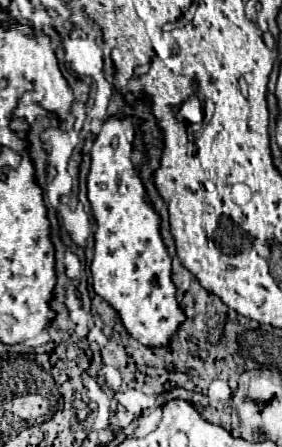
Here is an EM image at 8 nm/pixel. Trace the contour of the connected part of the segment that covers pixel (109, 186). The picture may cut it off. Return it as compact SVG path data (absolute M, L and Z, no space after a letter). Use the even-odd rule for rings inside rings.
M111 115L91 149L87 197L97 221L91 273L95 293L117 309L125 329L139 343L145 347L169 347L187 317L177 301L177 285L171 279L171 255L161 237L161 217L147 197L137 165L131 161L141 123L143 119L133 115Z

